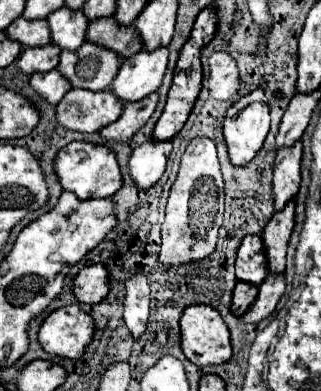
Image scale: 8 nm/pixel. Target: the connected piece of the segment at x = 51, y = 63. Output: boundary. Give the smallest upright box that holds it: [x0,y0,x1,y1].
[16,44,60,76]

